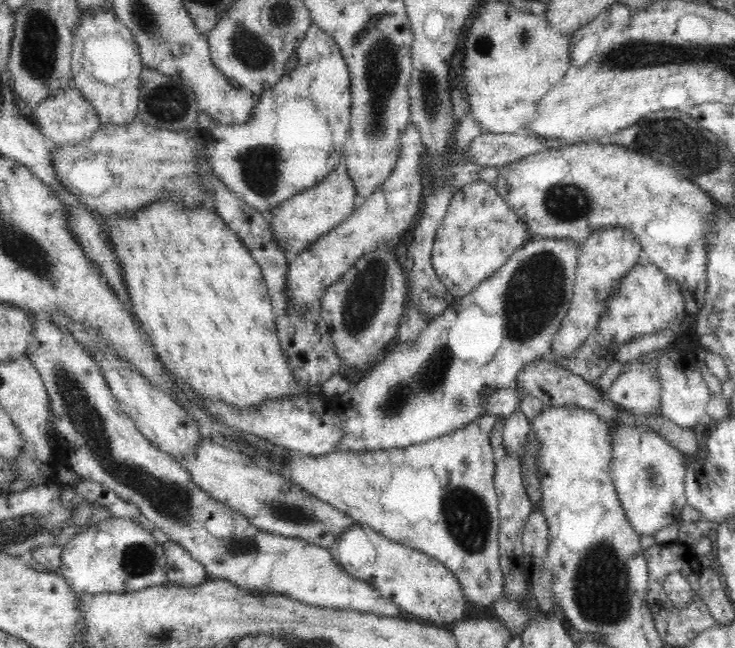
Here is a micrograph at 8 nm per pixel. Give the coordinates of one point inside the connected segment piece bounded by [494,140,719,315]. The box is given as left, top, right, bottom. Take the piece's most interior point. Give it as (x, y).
(568, 191)

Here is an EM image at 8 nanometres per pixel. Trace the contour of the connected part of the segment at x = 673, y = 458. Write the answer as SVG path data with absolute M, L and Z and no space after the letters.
M620 425L613 433L613 457L610 477L615 485L616 493L630 525L640 536L653 535L664 526L680 523L682 508L687 505L685 495L686 464L688 456L680 452L668 439L658 431L639 427L638 425Z

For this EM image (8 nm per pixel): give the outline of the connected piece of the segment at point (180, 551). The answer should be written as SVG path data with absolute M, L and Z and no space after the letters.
M170 540L163 544L166 558L166 575L176 586L198 586L208 579L203 564L192 558L178 543Z

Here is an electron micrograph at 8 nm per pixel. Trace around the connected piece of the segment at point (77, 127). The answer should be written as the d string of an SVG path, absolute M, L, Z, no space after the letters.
M74 83L64 88L62 92L48 96L30 113L36 117L36 124L41 134L55 146L74 146L74 144L90 141L101 126L94 107L82 96Z

